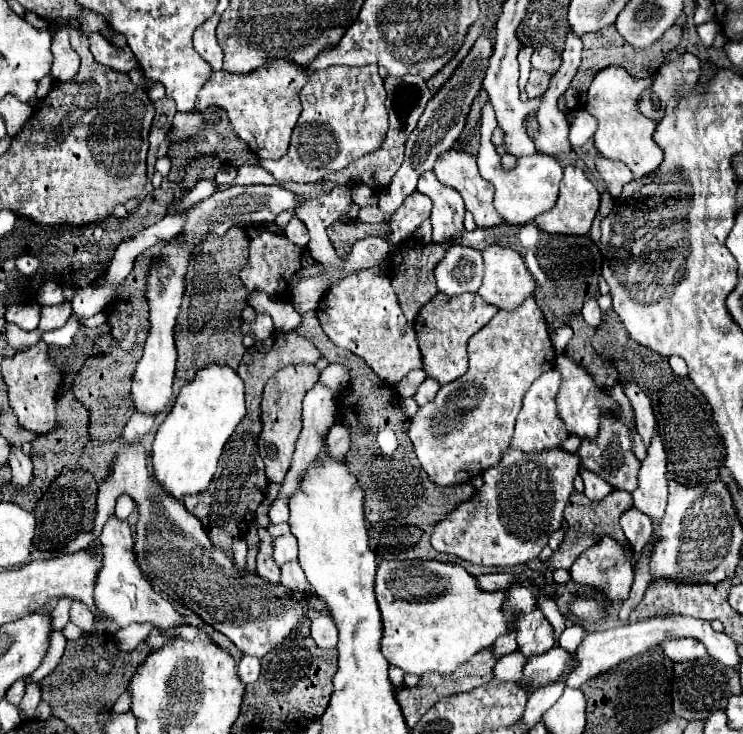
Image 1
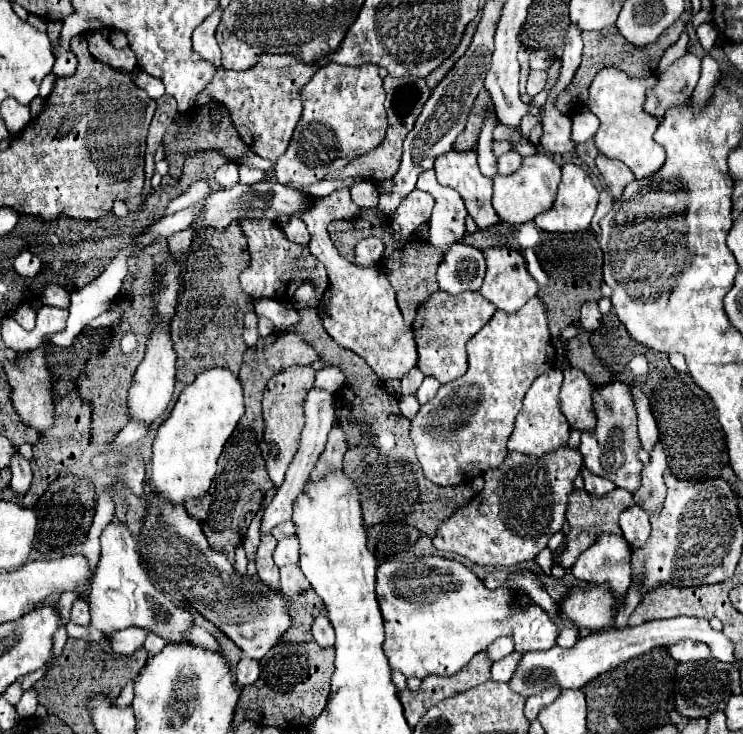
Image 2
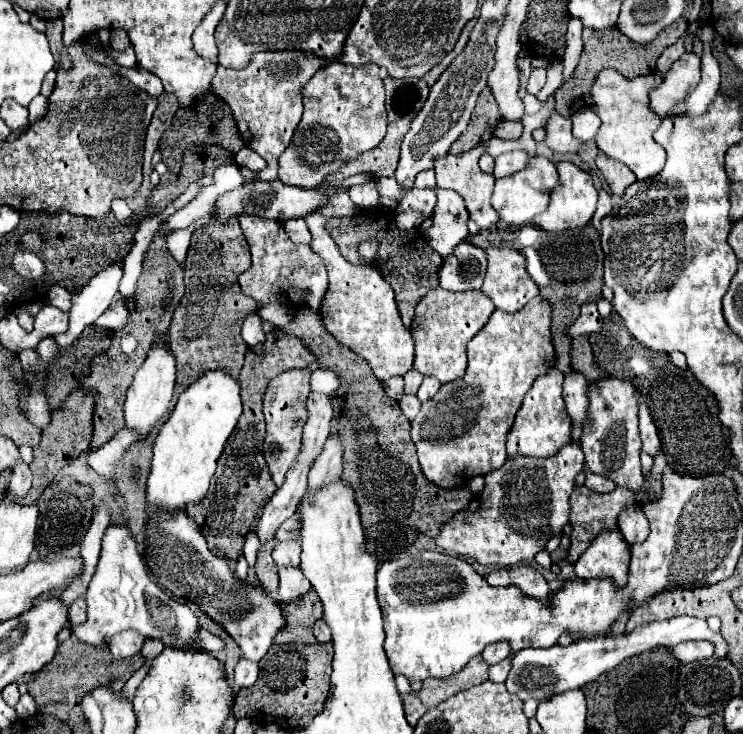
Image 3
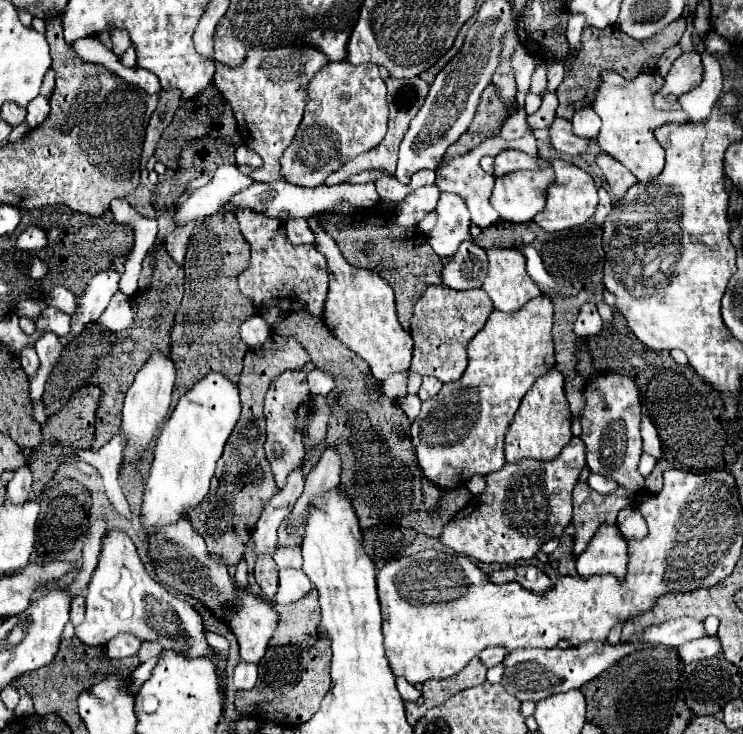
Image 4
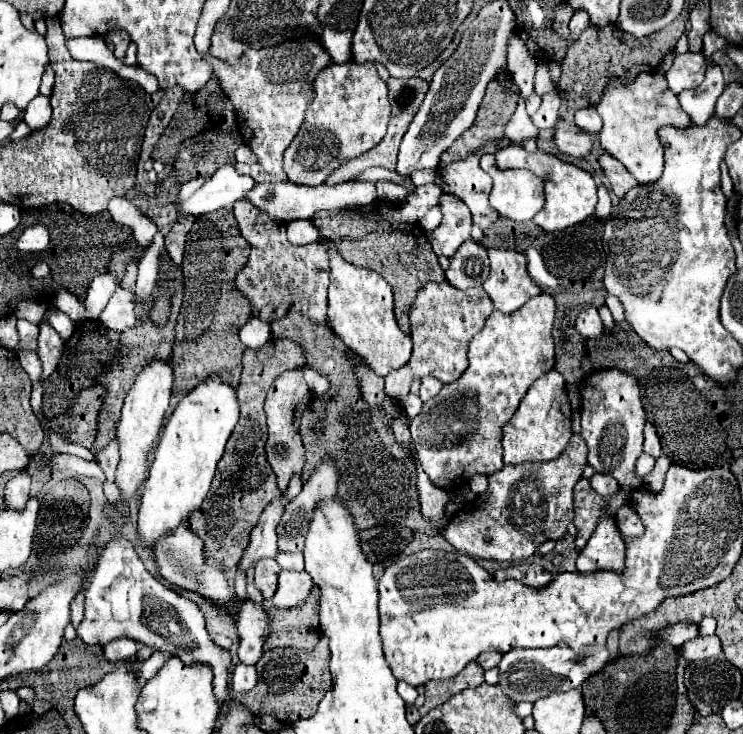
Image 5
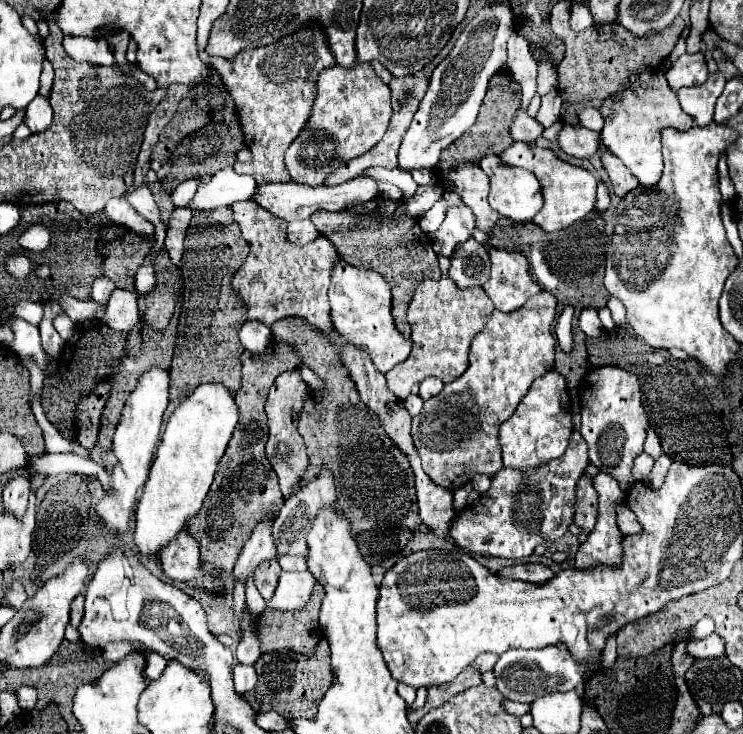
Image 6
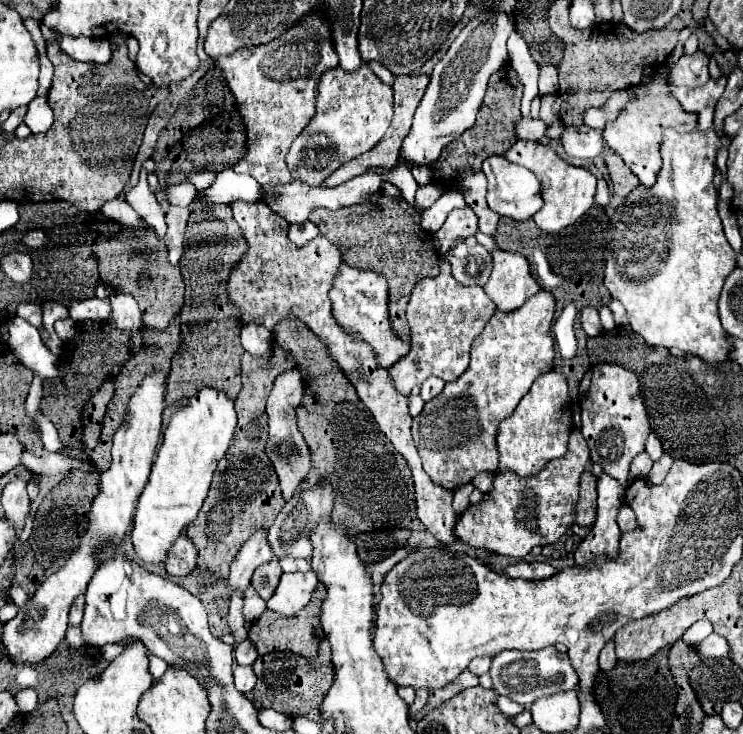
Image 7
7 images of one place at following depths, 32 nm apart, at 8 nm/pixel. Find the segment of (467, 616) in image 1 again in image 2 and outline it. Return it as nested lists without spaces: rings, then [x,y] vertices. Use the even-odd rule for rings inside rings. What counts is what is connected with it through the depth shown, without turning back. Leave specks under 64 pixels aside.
[[[406,556],[404,560],[382,562],[376,572],[376,596],[386,630],[382,650],[390,662],[390,668],[404,672],[404,676],[452,676],[464,668],[474,654],[486,650],[500,636],[512,636],[516,642],[516,652],[548,650],[554,646],[558,636],[556,624],[538,604],[522,608],[516,604],[512,590],[488,590],[464,564],[442,556]]]

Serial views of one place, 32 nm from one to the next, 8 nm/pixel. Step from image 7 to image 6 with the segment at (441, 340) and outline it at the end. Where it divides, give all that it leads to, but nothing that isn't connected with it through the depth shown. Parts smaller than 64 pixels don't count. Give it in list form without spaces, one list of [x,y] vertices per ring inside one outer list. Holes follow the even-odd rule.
[[[440,256],[440,280],[424,280],[410,302],[408,308],[408,322],[412,326],[412,354],[406,362],[396,366],[386,374],[388,390],[394,392],[394,396],[404,398],[410,394],[410,388],[416,382],[422,382],[426,376],[436,376],[442,382],[452,382],[460,378],[468,368],[468,350],[472,338],[484,328],[488,322],[494,306],[488,294],[476,286],[476,288],[458,288],[446,274],[450,268],[450,260]]]

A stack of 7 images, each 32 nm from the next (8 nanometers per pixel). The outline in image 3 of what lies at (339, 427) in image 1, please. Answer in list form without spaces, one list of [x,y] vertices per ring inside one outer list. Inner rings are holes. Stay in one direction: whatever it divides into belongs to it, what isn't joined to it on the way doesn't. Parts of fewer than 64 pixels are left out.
[[[332,432],[328,436],[328,442],[324,444],[322,454],[314,462],[310,474],[308,474],[308,488],[320,488],[330,480],[336,480],[342,474],[342,454],[344,446],[340,442],[340,434]]]

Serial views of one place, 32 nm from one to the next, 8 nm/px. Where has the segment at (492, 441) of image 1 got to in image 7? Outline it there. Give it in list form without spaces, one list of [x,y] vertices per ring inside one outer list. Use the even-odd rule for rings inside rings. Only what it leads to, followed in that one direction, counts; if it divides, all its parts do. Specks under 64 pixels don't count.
[[[540,290],[536,296],[532,296],[524,306],[520,306],[514,312],[494,312],[486,328],[476,336],[470,350],[470,366],[468,370],[454,382],[446,384],[440,396],[426,402],[420,416],[412,422],[412,438],[420,452],[422,464],[426,474],[436,482],[438,486],[446,490],[456,490],[468,482],[480,472],[496,472],[498,468],[498,452],[496,452],[496,428],[498,424],[508,418],[516,406],[518,400],[530,390],[532,382],[540,376],[552,370],[554,364],[554,338],[550,334],[550,326],[554,320],[554,296],[548,290]]]

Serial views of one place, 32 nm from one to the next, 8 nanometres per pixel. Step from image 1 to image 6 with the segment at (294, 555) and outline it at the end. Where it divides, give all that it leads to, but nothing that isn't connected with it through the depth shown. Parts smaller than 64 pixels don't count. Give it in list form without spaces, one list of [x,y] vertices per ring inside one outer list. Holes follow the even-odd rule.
[[[278,556],[278,564],[282,566],[282,570],[306,570],[306,560],[300,556]]]

